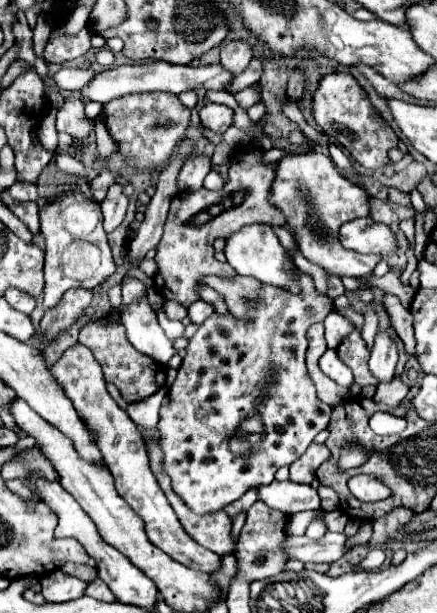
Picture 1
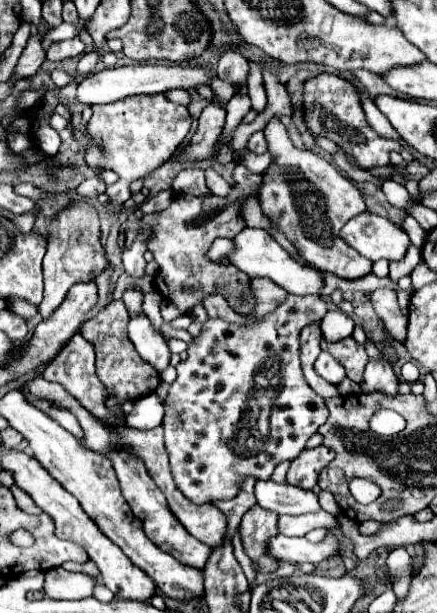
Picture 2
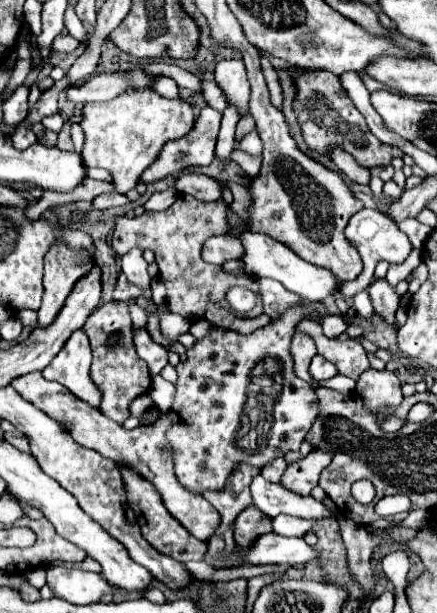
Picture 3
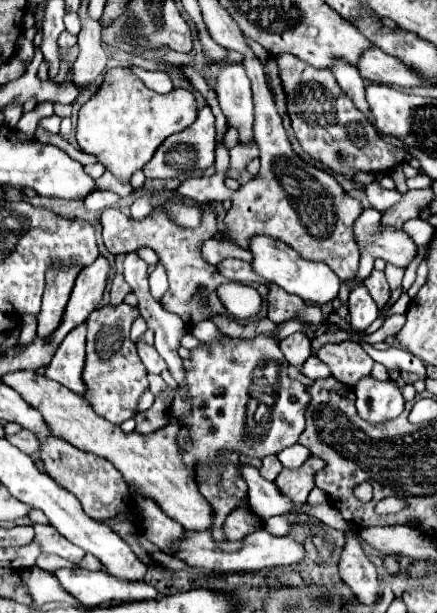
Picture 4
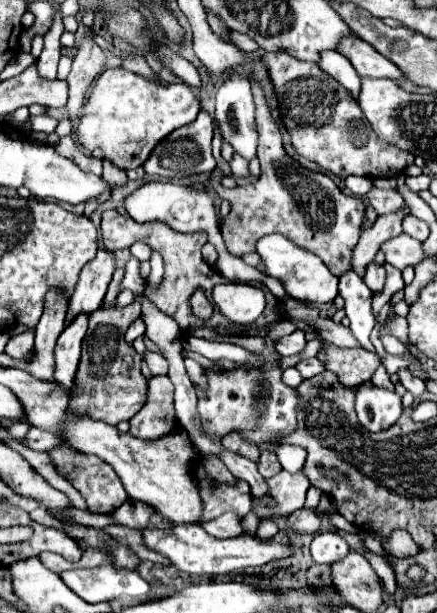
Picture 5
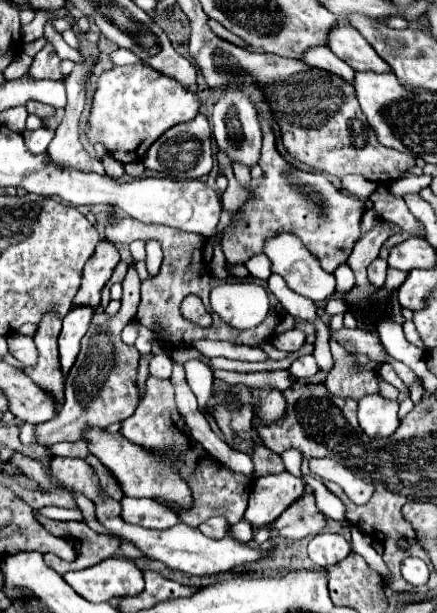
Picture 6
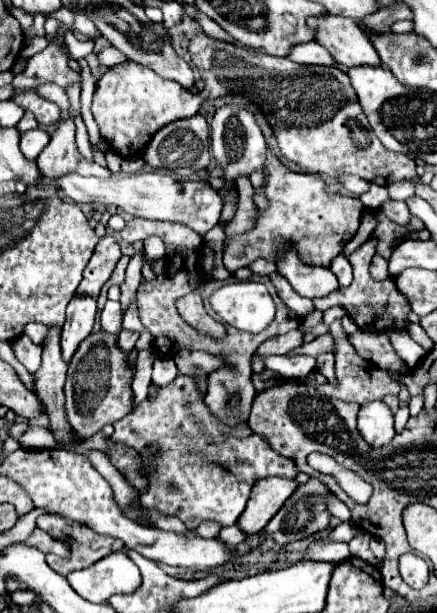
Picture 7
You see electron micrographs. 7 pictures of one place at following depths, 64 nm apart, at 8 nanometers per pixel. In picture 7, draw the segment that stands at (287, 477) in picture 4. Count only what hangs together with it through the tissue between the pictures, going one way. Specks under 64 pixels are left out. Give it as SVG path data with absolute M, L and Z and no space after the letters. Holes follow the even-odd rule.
M264 478L256 482L246 512L244 516L240 516L236 526L246 536L260 534L264 526L272 520L272 516L288 500L288 496L296 490L296 484L298 484L296 480L286 480L286 478Z

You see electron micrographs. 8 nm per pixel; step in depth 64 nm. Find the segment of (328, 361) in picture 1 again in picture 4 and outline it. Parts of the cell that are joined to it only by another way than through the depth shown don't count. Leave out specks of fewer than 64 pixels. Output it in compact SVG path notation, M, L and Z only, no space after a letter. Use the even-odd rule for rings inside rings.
M310 356L302 366L302 374L310 380L318 380L318 378L328 378L330 370L318 356Z

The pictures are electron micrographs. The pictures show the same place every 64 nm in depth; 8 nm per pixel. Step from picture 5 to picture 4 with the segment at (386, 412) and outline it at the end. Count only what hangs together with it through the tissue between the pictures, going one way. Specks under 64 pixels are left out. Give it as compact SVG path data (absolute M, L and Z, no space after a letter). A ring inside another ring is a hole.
M362 378L354 386L358 416L370 424L382 424L394 420L404 410L404 398L394 380L380 382L374 378Z

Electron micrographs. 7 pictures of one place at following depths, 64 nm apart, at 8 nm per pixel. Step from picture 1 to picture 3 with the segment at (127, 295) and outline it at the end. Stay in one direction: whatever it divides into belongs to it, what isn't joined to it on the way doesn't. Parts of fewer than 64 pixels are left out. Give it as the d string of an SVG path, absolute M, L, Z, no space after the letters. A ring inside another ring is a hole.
M132 298L128 300L128 304L130 304L130 316L132 316L132 322L134 322L132 328L144 328L144 326L146 326L146 320L148 320L146 312L144 312L140 306L136 306Z

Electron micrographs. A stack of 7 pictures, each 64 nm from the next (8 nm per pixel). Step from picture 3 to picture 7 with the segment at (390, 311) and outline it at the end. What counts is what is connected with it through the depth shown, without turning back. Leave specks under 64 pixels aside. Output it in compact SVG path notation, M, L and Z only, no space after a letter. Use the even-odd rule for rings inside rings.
M374 256L374 258L372 258L372 266L370 266L370 274L372 274L376 280L388 278L388 262L386 262L382 256Z

